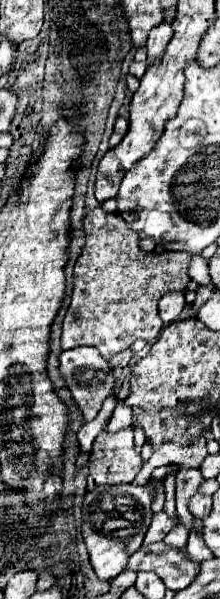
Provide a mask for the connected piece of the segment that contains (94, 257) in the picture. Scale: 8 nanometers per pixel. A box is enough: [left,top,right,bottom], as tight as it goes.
[62,207,190,359]

